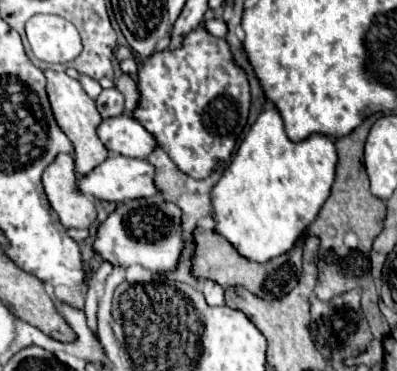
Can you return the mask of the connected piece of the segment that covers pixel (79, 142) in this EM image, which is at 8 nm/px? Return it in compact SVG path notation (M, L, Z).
M46 69L44 71L44 77L46 77L48 101L50 101L52 113L56 117L56 123L60 125L60 129L66 133L66 137L74 145L74 165L76 165L76 173L86 175L86 173L90 173L96 165L100 165L108 157L106 147L100 143L100 139L96 135L96 127L102 121L102 117L96 111L94 101L84 93L82 85L76 79L68 77L66 73L52 71L52 69Z

